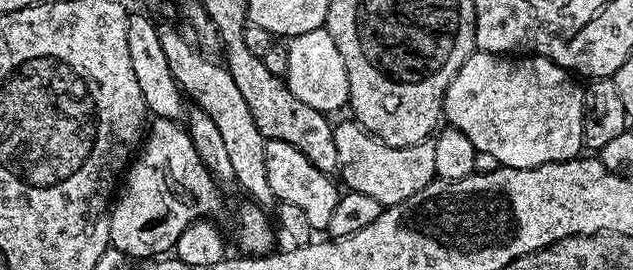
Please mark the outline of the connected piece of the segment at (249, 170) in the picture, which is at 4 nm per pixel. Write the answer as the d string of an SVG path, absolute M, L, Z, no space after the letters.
M159 26L161 49L165 51L165 60L169 60L169 72L173 72L180 91L189 98L191 96L194 105L207 113L213 124L217 124L229 161L233 164L234 185L247 190L246 197L256 206L274 207L277 199L273 188L269 188L269 176L265 172L265 139L253 120L253 112L249 112L249 104L245 104L245 96L241 96L226 65L222 61L214 62L206 58L207 54L182 32L175 26Z

